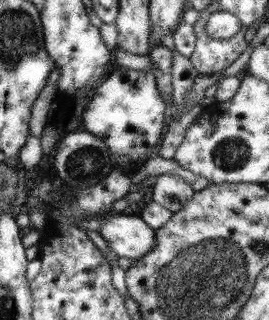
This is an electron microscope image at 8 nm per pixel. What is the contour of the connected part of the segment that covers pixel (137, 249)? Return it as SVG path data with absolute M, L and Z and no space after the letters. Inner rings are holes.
M128 214L102 215L98 218L98 234L116 257L136 259L154 245L154 233L139 216Z

